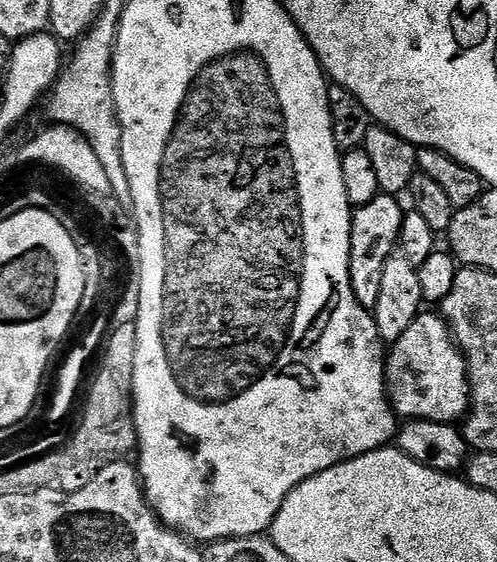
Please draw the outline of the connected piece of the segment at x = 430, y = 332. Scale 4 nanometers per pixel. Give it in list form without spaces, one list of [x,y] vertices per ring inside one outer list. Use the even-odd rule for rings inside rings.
[[[419,313],[418,318],[412,320],[408,332],[393,342],[385,355],[386,396],[399,419],[423,418],[429,422],[454,424],[465,419],[470,408],[466,360],[445,318],[437,313],[426,313]]]

